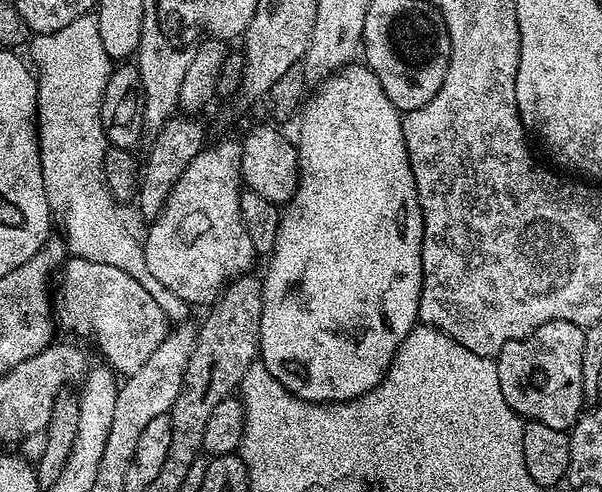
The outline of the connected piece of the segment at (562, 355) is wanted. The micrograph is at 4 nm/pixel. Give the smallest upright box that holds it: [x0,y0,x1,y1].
[496,320,585,433]

